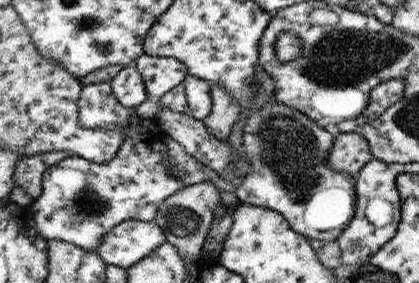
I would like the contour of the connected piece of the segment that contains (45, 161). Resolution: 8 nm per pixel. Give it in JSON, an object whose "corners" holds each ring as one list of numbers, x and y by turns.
{"corners":[[54,151,53,153,39,154,26,157,17,165,16,177,27,193,35,199,35,202,45,191,45,177,53,166,71,159,71,153,67,151]]}

